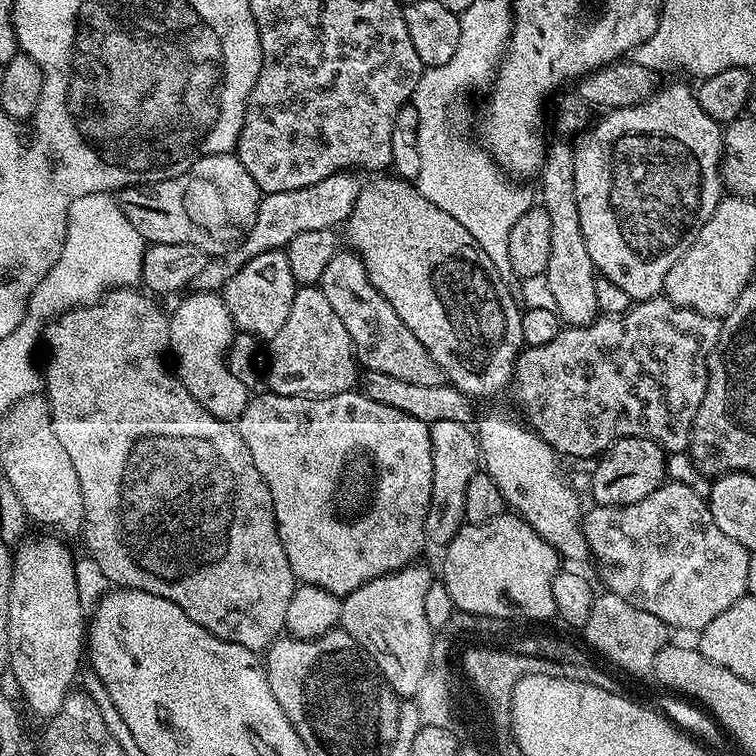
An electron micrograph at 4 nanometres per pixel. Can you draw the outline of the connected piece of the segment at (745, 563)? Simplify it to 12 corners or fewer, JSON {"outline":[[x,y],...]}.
{"outline":[[665,482],[583,513],[604,588],[676,628],[748,590],[750,552]]}

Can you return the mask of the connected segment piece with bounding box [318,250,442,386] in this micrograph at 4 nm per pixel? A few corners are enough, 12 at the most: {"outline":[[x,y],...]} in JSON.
{"outline":[[351,250],[318,285],[361,369],[418,386],[440,367]]}

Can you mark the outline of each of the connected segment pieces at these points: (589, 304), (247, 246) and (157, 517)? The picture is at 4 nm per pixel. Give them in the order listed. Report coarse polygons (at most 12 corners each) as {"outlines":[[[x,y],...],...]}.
{"outlines":[[[549,143],[539,203],[550,214],[544,271],[568,326],[598,315],[598,273],[578,222],[574,148]],[[359,175],[261,195],[236,247],[198,274],[224,289],[250,258],[287,249],[305,230],[335,229],[354,208]],[[169,313],[48,321],[42,388],[109,585],[259,653],[298,587]]]}

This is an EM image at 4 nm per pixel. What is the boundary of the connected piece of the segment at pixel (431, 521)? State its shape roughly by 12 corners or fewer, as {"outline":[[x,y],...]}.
{"outline":[[434,422],[434,474],[424,519],[429,545],[465,523],[480,442],[462,422]]}

